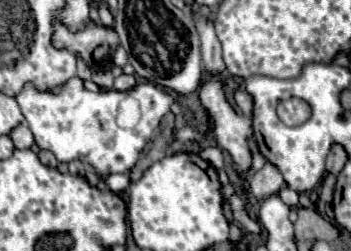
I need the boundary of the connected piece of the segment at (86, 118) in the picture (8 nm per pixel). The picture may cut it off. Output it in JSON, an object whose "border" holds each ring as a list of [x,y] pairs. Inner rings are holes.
{"border":[[[72,77],[60,85],[58,93],[24,85],[16,101],[40,149],[52,151],[62,163],[80,159],[92,165],[100,177],[106,177],[112,173],[128,173],[136,165],[142,149],[160,125],[160,119],[170,111],[174,97],[152,83],[140,83],[130,91],[110,89],[92,93],[84,89],[80,77]],[[128,95],[138,101],[136,109],[128,107]]]}

